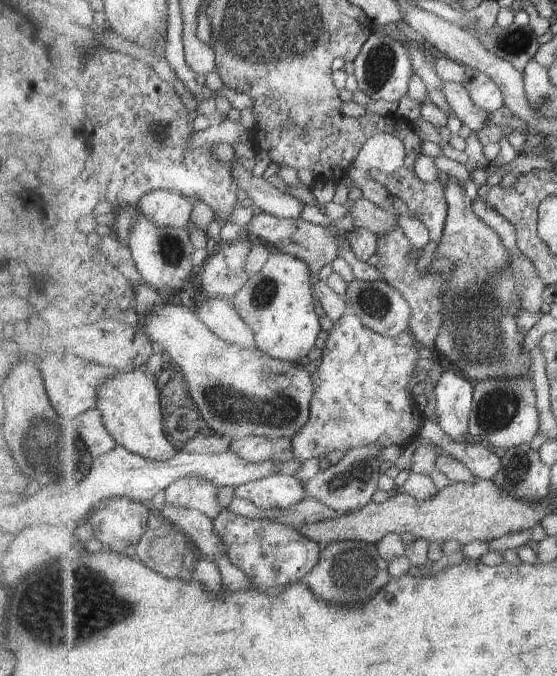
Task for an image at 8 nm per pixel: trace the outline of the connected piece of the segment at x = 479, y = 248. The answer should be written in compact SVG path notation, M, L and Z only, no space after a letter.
M448 178L445 194L448 202L448 217L441 242L438 243L434 252L433 260L451 259L456 267L450 280L451 290L449 290L448 295L448 306L444 310L444 323L440 336L436 340L435 353L438 356L438 363L443 372L451 370L455 374L465 375L474 383L480 380L489 380L489 377L531 375L529 352L522 354L521 350L523 332L519 330L519 326L515 322L517 311L503 309L488 286L493 278L496 278L504 268L511 265L510 252L504 245L501 236L475 214L474 201L467 196L465 188L456 178Z

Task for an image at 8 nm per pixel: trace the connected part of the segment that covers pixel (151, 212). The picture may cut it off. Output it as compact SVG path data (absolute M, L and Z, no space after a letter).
M157 189L137 204L140 212L161 227L190 229L195 200L181 193Z

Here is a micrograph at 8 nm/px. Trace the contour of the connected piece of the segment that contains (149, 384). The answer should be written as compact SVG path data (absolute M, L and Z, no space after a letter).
M145 367L130 373L119 371L110 376L100 386L98 396L98 409L103 413L105 426L119 445L154 461L171 460L179 452L163 432L163 408L159 388L153 374L145 372Z

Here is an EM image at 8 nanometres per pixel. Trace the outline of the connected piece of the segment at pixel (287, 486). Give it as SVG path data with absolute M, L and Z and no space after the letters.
M283 472L236 487L236 496L273 511L288 509L307 498L303 482Z

